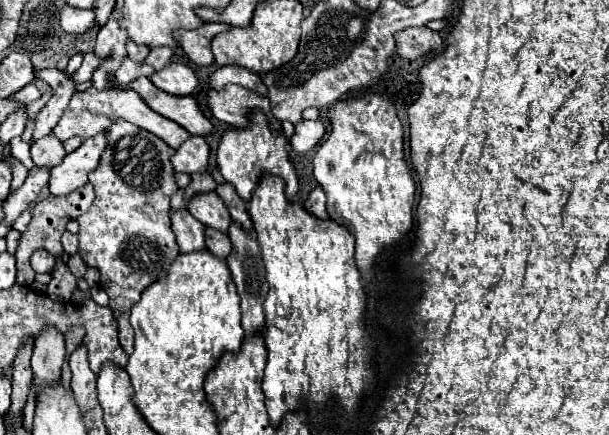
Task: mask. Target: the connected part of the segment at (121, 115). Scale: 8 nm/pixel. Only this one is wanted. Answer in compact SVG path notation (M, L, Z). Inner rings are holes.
M91 87L91 89L83 91L83 93L75 93L75 95L71 97L69 107L65 109L65 113L63 113L63 117L59 119L59 123L53 127L53 133L55 133L55 137L61 139L61 141L71 139L71 137L83 137L83 139L87 139L87 137L97 135L99 131L105 131L107 127L111 127L111 125L113 125L115 121L119 121L119 119L125 119L125 121L129 121L129 123L133 123L133 125L137 125L137 127L143 127L143 129L151 131L153 135L161 137L161 139L163 139L169 147L173 147L173 149L177 149L177 147L189 137L189 133L187 133L179 123L169 121L167 117L155 113L155 111L139 97L139 93L135 93L135 91L131 91L131 89L123 89L123 91L121 91L121 89L97 91L95 87Z

